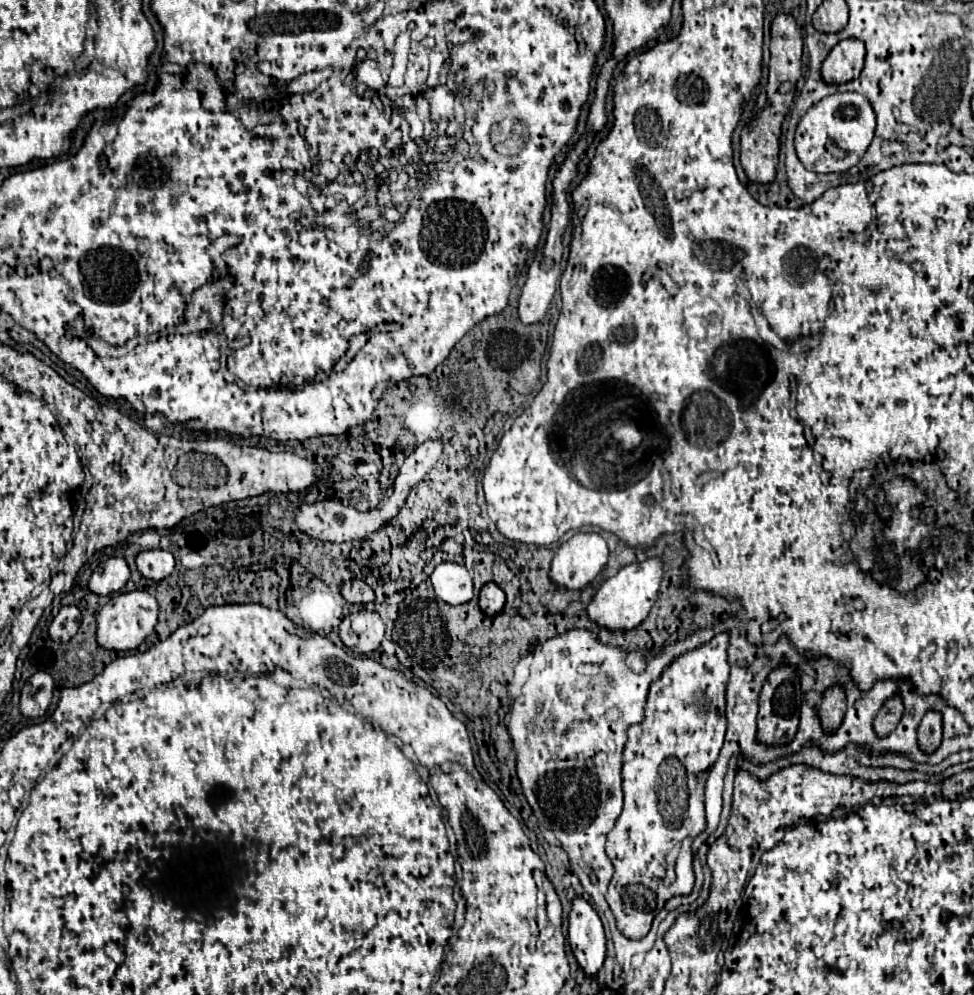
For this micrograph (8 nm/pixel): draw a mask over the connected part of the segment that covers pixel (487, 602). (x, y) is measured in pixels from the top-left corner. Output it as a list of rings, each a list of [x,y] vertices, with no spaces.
[[[488,582],[488,584],[482,586],[482,590],[480,590],[480,608],[482,608],[484,614],[494,616],[494,614],[502,612],[504,602],[506,602],[506,596],[494,582]]]

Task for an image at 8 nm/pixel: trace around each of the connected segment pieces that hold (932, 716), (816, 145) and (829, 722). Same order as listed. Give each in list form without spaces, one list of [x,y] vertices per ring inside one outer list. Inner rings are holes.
[[[928,710],[918,728],[918,744],[924,752],[934,752],[942,742],[942,716],[936,710]]]
[[[836,92],[814,104],[798,124],[796,154],[806,170],[844,172],[858,164],[864,148],[874,138],[876,114],[866,96],[858,92]]]
[[[834,684],[832,688],[828,688],[822,694],[822,704],[818,708],[820,712],[820,720],[826,732],[834,732],[846,712],[846,696],[844,696],[844,688],[840,688],[838,684]]]

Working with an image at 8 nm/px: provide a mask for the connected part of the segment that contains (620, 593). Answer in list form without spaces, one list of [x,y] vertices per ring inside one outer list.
[[[646,558],[644,562],[634,562],[620,568],[612,578],[608,578],[600,586],[598,594],[590,602],[588,606],[590,620],[608,630],[632,630],[640,626],[640,622],[648,616],[650,608],[656,602],[662,576],[664,576],[664,562],[660,558]]]

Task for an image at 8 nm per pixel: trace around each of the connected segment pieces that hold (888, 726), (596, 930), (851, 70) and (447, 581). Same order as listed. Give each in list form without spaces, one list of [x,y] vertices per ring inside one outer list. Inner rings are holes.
[[[896,692],[892,698],[888,698],[884,702],[884,706],[880,708],[880,712],[876,714],[876,720],[874,720],[876,734],[878,736],[888,736],[896,728],[896,724],[900,722],[902,712],[904,712],[902,696],[900,696],[900,692]]]
[[[576,898],[572,902],[568,942],[586,978],[594,978],[606,958],[606,938],[600,916],[590,906],[590,902],[582,898]]]
[[[858,38],[840,40],[822,64],[822,78],[828,84],[844,84],[860,76],[864,68],[864,42]]]
[[[442,562],[434,568],[432,576],[434,592],[446,604],[458,606],[472,600],[472,578],[468,570],[454,562]]]

